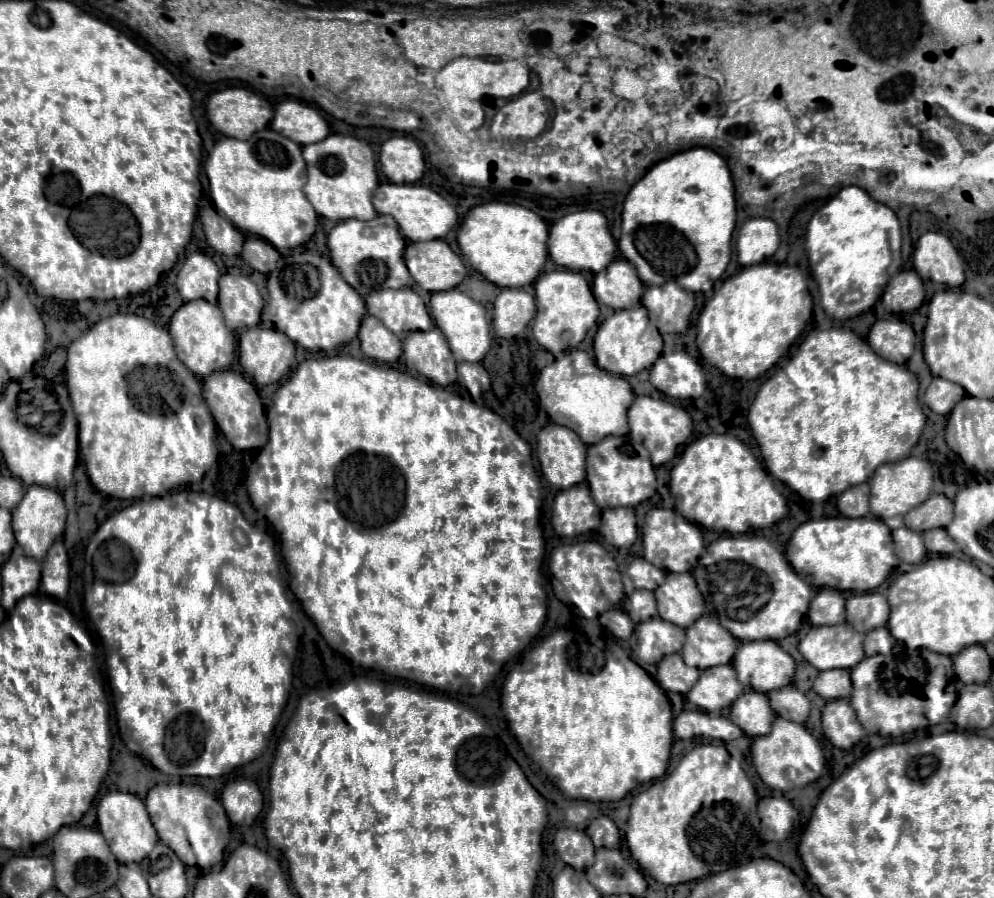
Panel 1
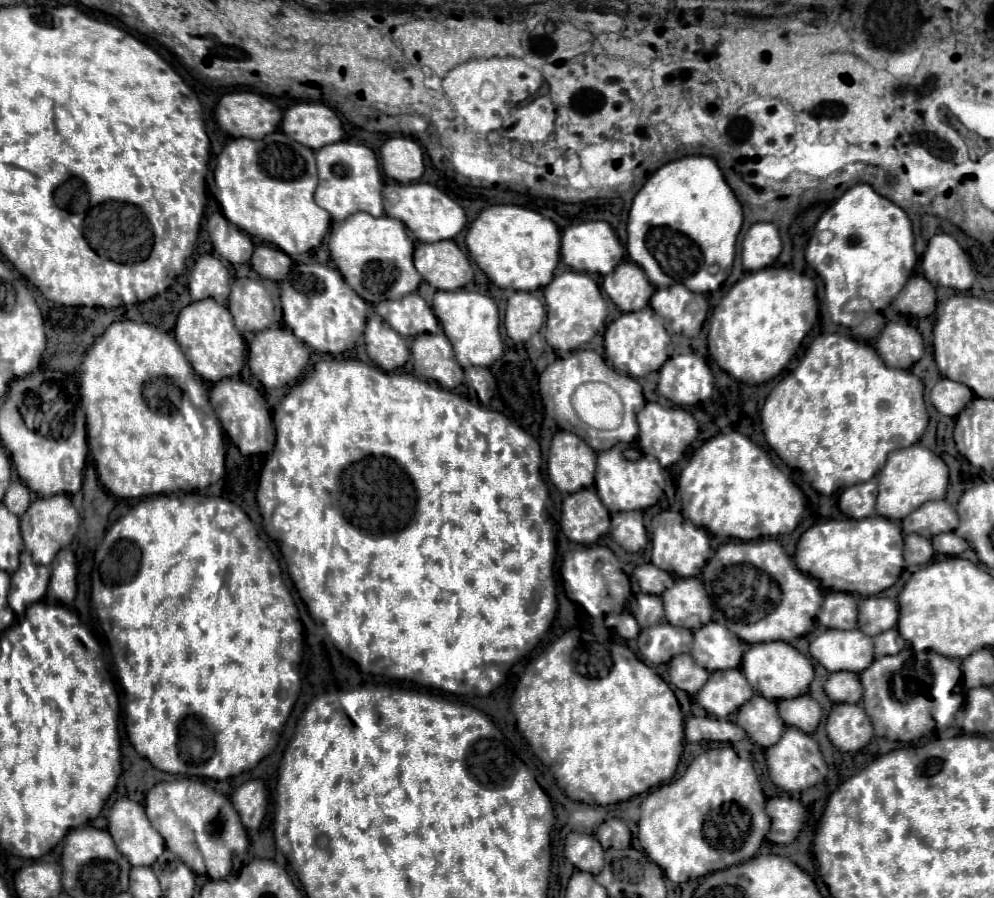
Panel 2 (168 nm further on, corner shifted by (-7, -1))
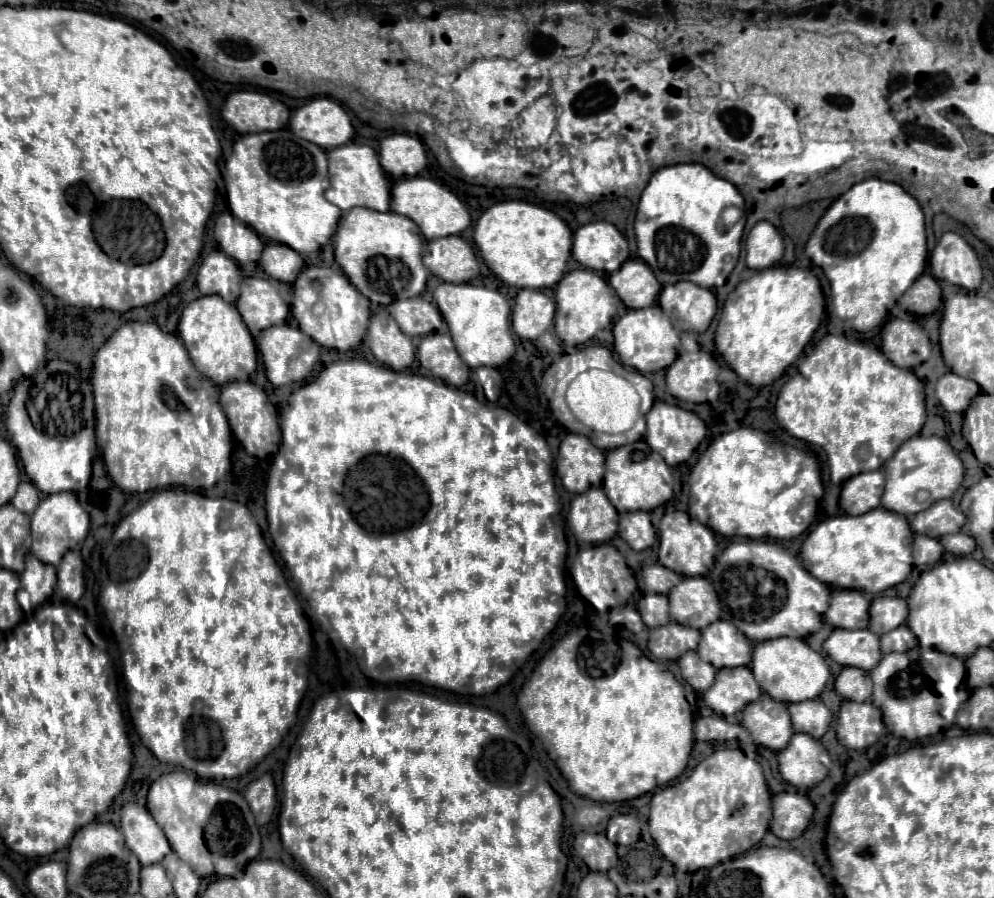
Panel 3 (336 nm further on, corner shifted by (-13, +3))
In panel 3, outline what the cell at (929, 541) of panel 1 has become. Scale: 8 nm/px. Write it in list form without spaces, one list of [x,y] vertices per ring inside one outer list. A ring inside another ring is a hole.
[[[957,532],[957,534],[949,534],[949,536],[943,536],[941,538],[941,544],[947,552],[955,554],[955,556],[967,556],[975,550],[975,540],[963,532]]]

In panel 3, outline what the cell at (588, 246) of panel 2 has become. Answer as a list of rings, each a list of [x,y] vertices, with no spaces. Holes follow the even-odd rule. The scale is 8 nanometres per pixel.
[[[591,222],[575,232],[573,258],[589,270],[613,272],[629,258],[627,240],[613,224]]]

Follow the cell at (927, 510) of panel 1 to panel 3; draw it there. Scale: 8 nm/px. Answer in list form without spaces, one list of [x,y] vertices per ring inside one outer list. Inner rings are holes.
[[[939,500],[937,504],[933,504],[933,508],[927,508],[925,512],[911,516],[909,524],[915,534],[941,538],[945,534],[959,532],[965,524],[965,514],[959,508],[955,508],[951,500]]]

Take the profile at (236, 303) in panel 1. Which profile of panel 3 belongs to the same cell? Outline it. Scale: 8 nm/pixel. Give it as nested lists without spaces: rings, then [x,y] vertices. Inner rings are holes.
[[[243,278],[237,310],[249,328],[259,330],[283,324],[289,314],[289,306],[265,278]]]

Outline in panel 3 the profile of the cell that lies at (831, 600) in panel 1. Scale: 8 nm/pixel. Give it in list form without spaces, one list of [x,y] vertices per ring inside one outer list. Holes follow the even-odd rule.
[[[837,590],[823,618],[833,628],[867,628],[869,600],[859,590]]]

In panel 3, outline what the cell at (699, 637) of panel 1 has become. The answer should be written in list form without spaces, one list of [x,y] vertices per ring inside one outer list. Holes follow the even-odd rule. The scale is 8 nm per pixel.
[[[717,620],[701,630],[701,642],[697,654],[719,668],[747,666],[751,662],[751,642],[743,632],[737,632],[733,624]]]

